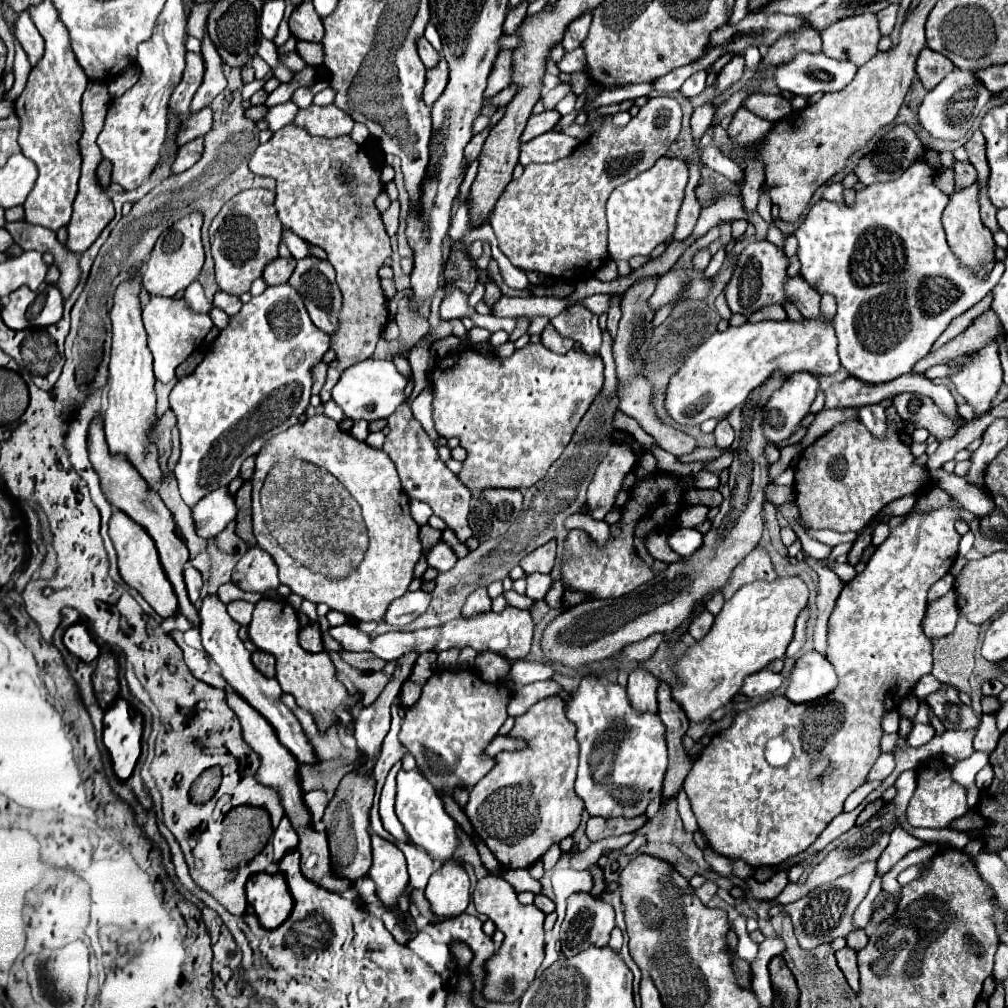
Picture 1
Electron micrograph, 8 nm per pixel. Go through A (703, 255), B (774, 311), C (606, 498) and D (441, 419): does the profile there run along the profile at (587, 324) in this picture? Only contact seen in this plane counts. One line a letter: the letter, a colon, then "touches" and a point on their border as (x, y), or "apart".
A: apart
B: apart
C: apart
D: touches (586, 354)

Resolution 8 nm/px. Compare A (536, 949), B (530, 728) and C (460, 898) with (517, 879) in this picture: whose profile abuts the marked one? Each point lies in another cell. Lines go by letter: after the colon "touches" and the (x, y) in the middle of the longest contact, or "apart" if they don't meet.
A: touches (509, 883)
B: touches (515, 869)
C: apart

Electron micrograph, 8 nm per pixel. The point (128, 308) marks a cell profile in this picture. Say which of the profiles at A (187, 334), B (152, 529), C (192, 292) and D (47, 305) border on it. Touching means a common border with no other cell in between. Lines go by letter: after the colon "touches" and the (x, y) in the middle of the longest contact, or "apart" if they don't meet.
A: touches (147, 345)
B: touches (125, 460)
C: apart
D: apart

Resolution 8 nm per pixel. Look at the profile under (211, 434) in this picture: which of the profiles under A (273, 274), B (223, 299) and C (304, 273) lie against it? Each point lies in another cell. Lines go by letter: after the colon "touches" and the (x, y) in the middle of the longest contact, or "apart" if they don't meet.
A: touches (278, 283)
B: touches (237, 311)
C: touches (307, 309)

